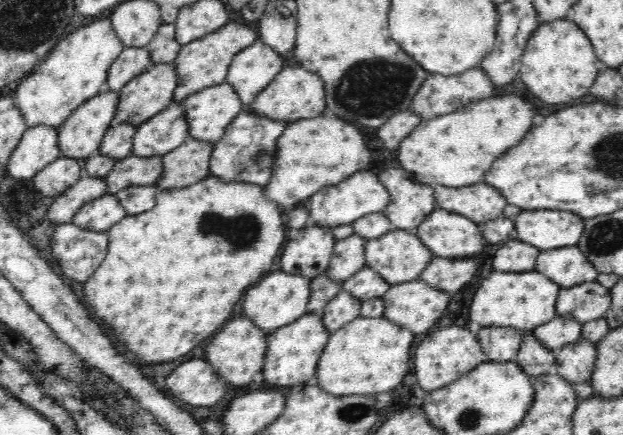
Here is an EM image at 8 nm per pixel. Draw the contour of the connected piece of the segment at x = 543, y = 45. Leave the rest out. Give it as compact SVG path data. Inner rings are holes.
M570 18L555 19L552 22L540 22L527 43L527 49L521 57L521 79L527 89L539 97L543 103L557 105L569 103L589 91L597 79L597 57L587 39L587 35Z

